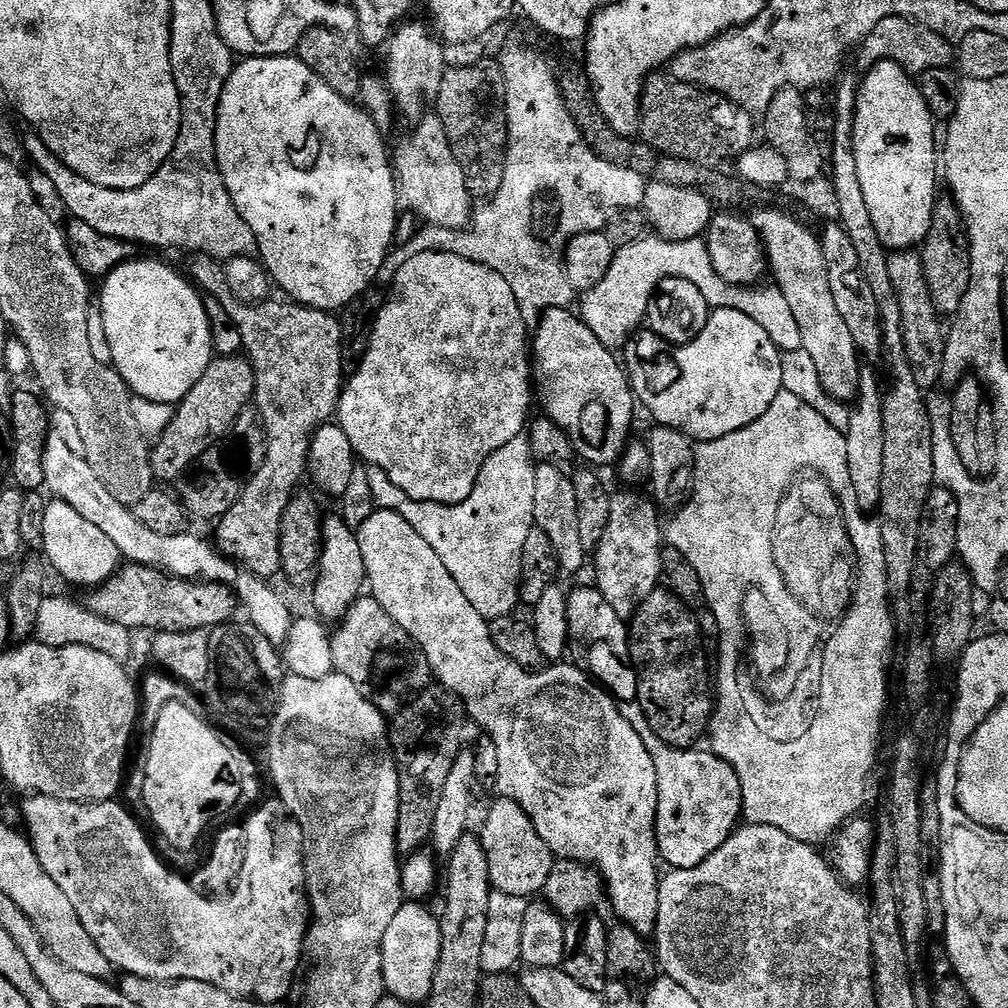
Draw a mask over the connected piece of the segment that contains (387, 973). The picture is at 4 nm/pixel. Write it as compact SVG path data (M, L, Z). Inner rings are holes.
M406 902L394 914L386 938L382 938L382 974L384 990L406 1006L423 1005L430 994L434 970L438 966L438 954L442 948L442 934L437 913L424 908L420 902Z

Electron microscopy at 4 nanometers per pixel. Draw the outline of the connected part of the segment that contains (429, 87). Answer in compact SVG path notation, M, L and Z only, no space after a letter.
M407 24L401 25L389 39L384 78L397 111L401 111L409 120L416 120L425 113L424 100L427 92L428 95L434 94L441 88L442 78L448 67L443 43L431 35L426 26L425 29L420 24Z

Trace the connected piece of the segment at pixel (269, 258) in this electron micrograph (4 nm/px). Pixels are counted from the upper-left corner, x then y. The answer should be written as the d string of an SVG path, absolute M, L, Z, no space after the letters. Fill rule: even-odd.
M295 55L290 56L253 56L244 58L233 67L230 78L222 90L216 115L216 164L220 167L226 190L246 226L256 239L259 259L262 261L273 285L281 288L289 301L304 304L308 308L317 308L323 312L335 313L343 310L351 300L360 299L360 295L373 287L379 277L380 267L393 247L392 239L398 236L396 221L398 217L398 189L396 174L390 159L390 148L384 145L385 133L371 120L359 103L342 98L310 66L303 64Z

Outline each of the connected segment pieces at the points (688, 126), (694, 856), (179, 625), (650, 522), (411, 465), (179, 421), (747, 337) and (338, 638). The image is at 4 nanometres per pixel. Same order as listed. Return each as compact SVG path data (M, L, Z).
M668 74L649 76L644 81L644 91L640 94L639 135L643 143L650 145L661 156L682 158L702 168L719 169L727 160L728 163L735 161L736 157L753 148L758 140L758 124L752 120L755 120L753 113L744 111L733 100L727 100L720 93L709 92L695 84L683 84L681 80L673 80Z
M639 706L623 709L626 722L638 730L642 742L646 742L646 750L650 750L650 758L654 758L654 770L658 774L658 810L656 811L656 847L661 861L664 860L673 869L693 868L698 866L714 850L718 850L736 831L742 820L744 803L742 802L742 786L738 782L738 774L722 758L718 758L711 750L685 750L672 748L654 730L650 730L650 722Z
M125 563L116 569L116 573L96 585L87 593L86 607L99 618L124 626L128 629L145 627L154 632L190 632L200 629L211 630L220 624L229 623L238 612L238 601L231 587L223 584L209 584L194 580L182 580L179 576L169 576L167 572L155 567L147 568L144 564Z
M616 492L612 496L608 524L594 551L595 585L614 612L625 620L631 619L641 601L660 584L662 524L658 522L657 505L644 496L636 492Z
M439 250L417 251L414 258L410 258L397 270L390 287L392 287L392 292L390 288L390 295L385 299L384 309L376 315L376 322L372 326L368 343L363 349L362 355L359 357L359 359L361 358L360 365L357 366L356 373L354 373L353 376L351 373L343 385L340 393L340 403L338 405L338 423L340 429L346 434L346 438L350 438L350 446L352 447L353 453L355 453L361 461L364 459L366 462L365 465L386 470L390 482L394 482L394 486L398 486L398 490L405 492L411 500L425 500L431 504L461 504L466 498L470 498L470 494L478 482L478 474L482 470L484 463L490 458L490 454L502 450L502 446L506 446L506 442L510 442L515 436L521 435L529 423L530 415L528 416L528 411L531 410L532 404L534 408L533 361L530 359L530 324L529 321L522 318L522 310L514 298L514 290L510 290L510 282L506 282L506 278L502 278L502 274L490 270L490 266L482 266L470 258L462 258L453 252L441 252Z
M243 355L213 359L206 374L194 382L190 394L175 405L172 421L155 437L150 448L152 474L157 481L179 481L195 465L201 455L233 431L238 410L246 406L256 390L256 375Z
M718 308L709 315L706 326L702 330L702 334L698 334L688 344L678 344L670 346L667 340L651 330L640 330L629 336L628 341L622 345L622 364L626 369L627 378L631 384L631 389L635 393L635 399L656 419L655 423L662 428L673 428L682 434L686 434L694 442L703 442L705 440L717 440L718 438L726 438L726 434L734 434L738 430L742 430L746 426L750 426L754 422L758 422L758 418L762 418L762 414L766 414L766 410L770 410L770 402L774 402L774 398L778 398L778 394L782 391L784 383L782 382L782 355L779 348L771 341L770 334L766 330L762 330L754 322L753 318L742 314L742 310L734 310L733 308Z
M361 595L352 603L335 628L331 633L333 669L350 678L350 682L362 690L364 697L379 712L395 714L401 711L413 696L433 683L432 668L426 654L371 595Z

